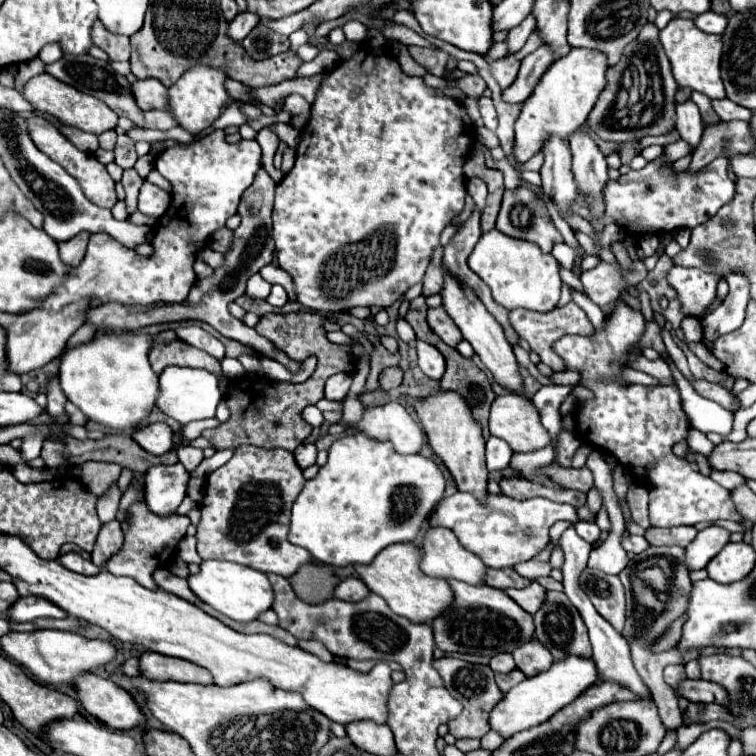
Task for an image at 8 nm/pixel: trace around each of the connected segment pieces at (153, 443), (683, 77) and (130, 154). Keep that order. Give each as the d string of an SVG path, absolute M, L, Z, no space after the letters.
M163 422L147 424L133 434L133 440L149 454L161 456L171 450L171 428Z
M673 18L661 32L659 40L665 48L665 54L671 62L675 80L681 88L691 88L697 90L705 96L713 98L725 98L725 88L723 80L719 76L719 66L721 66L721 54L723 54L723 40L717 34L707 34L699 30L691 20L681 20Z
M119 136L117 138L117 146L115 146L115 162L121 166L121 168L133 168L137 160L137 154L135 154L135 144L127 138L127 136Z

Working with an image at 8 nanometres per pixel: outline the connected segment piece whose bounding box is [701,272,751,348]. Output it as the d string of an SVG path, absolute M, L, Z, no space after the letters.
M731 272L729 276L725 276L725 280L729 282L729 294L725 298L725 302L713 310L713 314L707 314L703 318L703 344L709 348L709 342L713 342L713 338L717 338L717 334L727 334L733 332L735 328L739 328L745 320L745 308L749 302L749 278L741 272Z

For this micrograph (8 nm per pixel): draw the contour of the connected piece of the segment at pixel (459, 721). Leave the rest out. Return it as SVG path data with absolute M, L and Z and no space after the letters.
M443 656L439 660L433 660L433 668L441 674L445 688L451 692L451 696L463 704L463 712L453 722L449 722L449 732L455 738L481 738L481 736L485 736L489 732L489 724L487 724L489 710L503 696L493 680L493 670L489 670L489 666L469 664L465 660L453 658L453 656Z

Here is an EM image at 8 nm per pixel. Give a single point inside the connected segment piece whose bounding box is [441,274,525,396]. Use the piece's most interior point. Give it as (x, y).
(486, 336)

